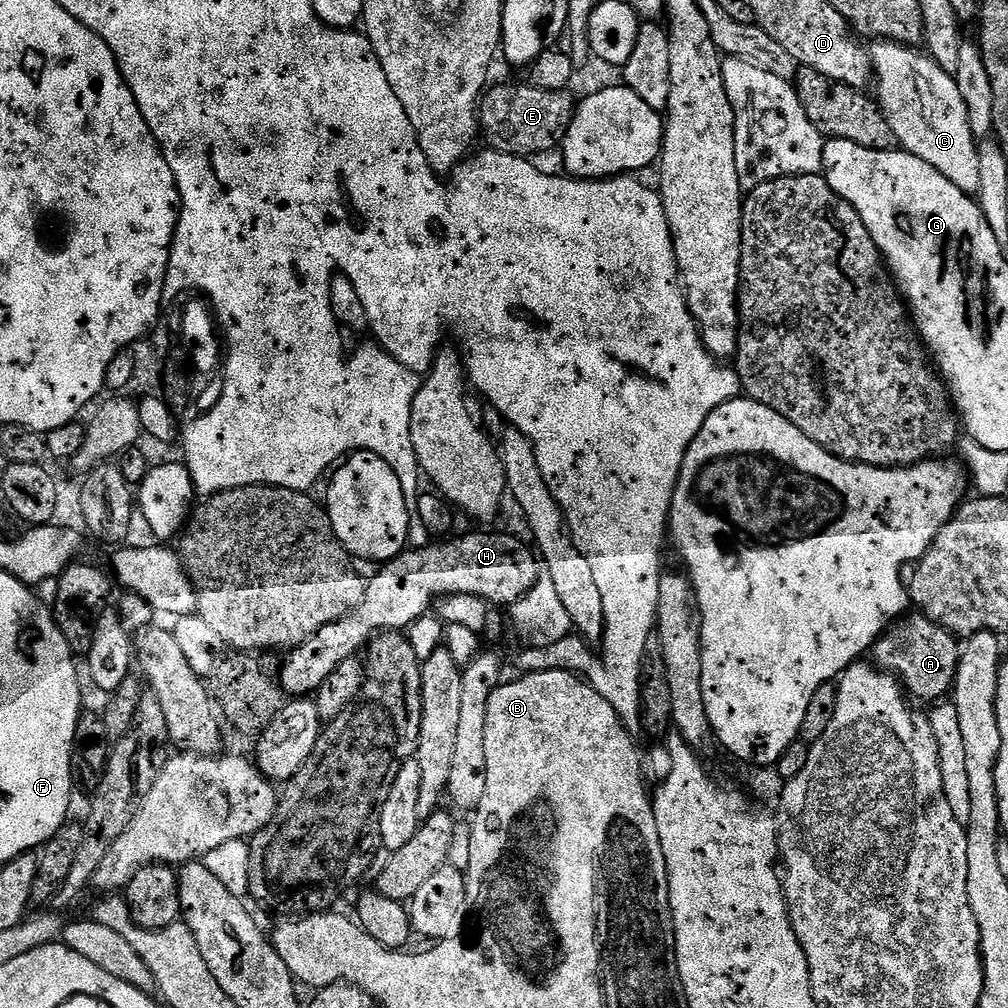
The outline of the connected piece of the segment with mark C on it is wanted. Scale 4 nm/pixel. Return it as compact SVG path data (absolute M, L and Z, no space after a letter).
M881 40L873 45L870 59L875 95L886 122L890 122L890 130L894 130L897 145L911 156L934 166L938 174L950 178L958 190L975 197L980 185L980 150L978 139L971 132L966 103L958 90L955 75L915 47L897 44L895 40Z

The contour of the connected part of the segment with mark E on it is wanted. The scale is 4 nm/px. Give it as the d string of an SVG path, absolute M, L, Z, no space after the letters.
M528 82L517 88L512 84L495 84L485 91L478 109L478 128L491 151L537 158L543 152L552 152L555 148L557 151L563 145L578 103L571 91L542 90Z

